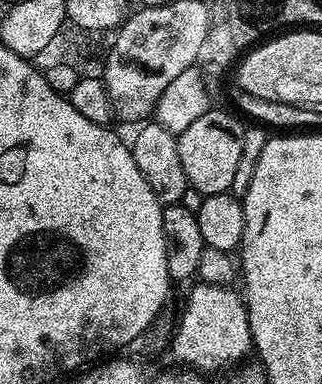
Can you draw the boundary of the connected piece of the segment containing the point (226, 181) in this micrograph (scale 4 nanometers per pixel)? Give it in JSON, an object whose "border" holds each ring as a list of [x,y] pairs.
{"border":[[[210,107],[206,113],[199,115],[187,131],[176,134],[179,147],[179,160],[183,167],[180,176],[185,176],[190,186],[210,197],[216,193],[228,193],[231,183],[235,180],[235,171],[239,171],[239,155],[243,155],[243,135],[246,126],[241,125],[237,117],[217,107]]]}

